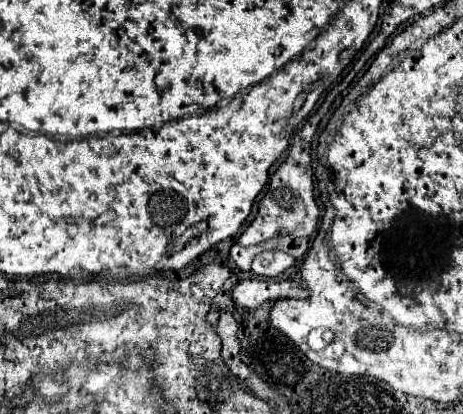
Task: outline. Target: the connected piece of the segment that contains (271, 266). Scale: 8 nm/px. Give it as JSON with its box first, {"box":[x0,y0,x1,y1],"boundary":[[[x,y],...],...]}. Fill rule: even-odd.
{"box":[251,255,295,279],"boundary":[[[259,255],[253,261],[251,271],[259,277],[271,279],[271,277],[283,275],[293,265],[295,265],[295,257],[291,257],[291,255]]]}

